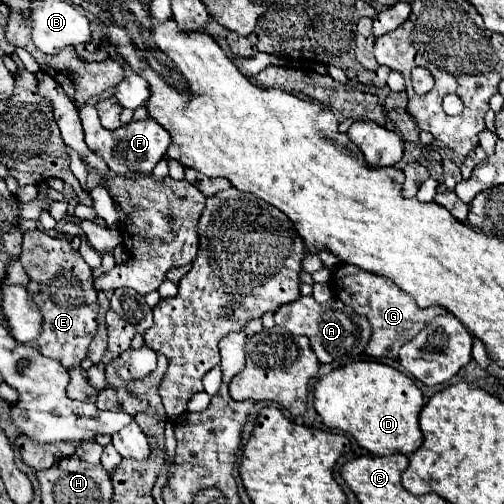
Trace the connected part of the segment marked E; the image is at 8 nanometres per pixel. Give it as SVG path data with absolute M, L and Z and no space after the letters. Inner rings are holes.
M27 230L23 238L21 264L29 274L29 292L43 314L43 330L37 338L39 352L47 358L59 360L67 368L79 366L87 354L93 336L97 334L97 290L93 290L91 268L79 252L71 250L69 240L51 238L41 230Z

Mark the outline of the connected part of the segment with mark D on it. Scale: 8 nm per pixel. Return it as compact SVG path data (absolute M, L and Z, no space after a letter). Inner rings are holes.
M373 360L341 366L315 384L315 410L327 428L339 428L353 436L371 454L411 456L423 444L419 412L425 406L423 392L403 372Z

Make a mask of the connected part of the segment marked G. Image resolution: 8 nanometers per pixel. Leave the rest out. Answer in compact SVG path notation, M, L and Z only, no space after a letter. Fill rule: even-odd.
M337 264L331 272L331 280L327 282L329 288L341 302L347 306L353 306L357 314L365 314L373 326L373 334L369 344L365 346L365 354L371 358L397 358L399 348L413 340L419 330L425 328L427 322L431 322L437 316L445 316L447 310L443 306L431 306L429 310L419 308L411 296L401 292L389 278L379 276L379 274L369 274L367 270L361 270L359 266L353 264Z

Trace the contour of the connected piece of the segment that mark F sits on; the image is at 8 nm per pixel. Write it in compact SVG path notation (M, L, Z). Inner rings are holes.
M85 104L79 108L79 116L81 116L81 122L83 122L83 130L85 130L85 142L91 150L95 150L97 154L101 154L107 162L107 166L111 168L113 174L151 174L153 166L165 156L167 148L169 148L169 132L153 122L153 118L147 118L147 120L133 120L117 130L107 130L101 126L99 122L99 114L95 110L95 106L91 104Z

